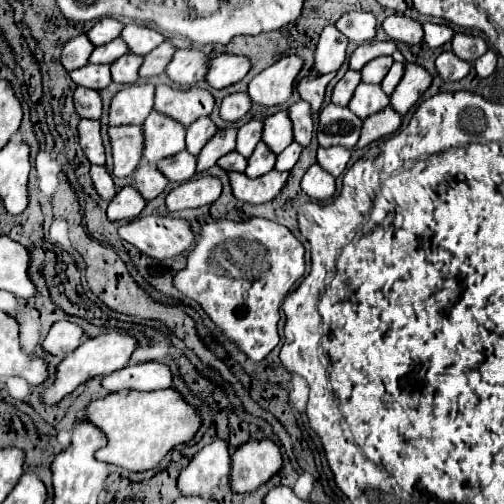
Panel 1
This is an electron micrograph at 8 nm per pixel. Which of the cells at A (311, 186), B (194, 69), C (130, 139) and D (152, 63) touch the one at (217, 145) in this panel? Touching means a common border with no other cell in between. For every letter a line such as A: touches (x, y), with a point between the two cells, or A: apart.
A: apart
B: apart
C: apart
D: apart

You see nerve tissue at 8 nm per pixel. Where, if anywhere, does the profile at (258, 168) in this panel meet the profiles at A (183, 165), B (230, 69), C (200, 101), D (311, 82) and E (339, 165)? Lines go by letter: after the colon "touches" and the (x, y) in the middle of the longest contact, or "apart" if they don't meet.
A: apart
B: apart
C: apart
D: apart
E: apart

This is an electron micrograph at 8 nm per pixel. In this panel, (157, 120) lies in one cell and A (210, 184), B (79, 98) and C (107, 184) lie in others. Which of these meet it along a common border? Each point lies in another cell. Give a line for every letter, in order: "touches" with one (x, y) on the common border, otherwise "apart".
A: apart
B: apart
C: apart

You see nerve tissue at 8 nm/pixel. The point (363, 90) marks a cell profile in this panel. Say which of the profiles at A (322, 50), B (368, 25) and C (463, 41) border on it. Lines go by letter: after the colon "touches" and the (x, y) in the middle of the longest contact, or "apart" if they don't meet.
A: apart
B: apart
C: apart

